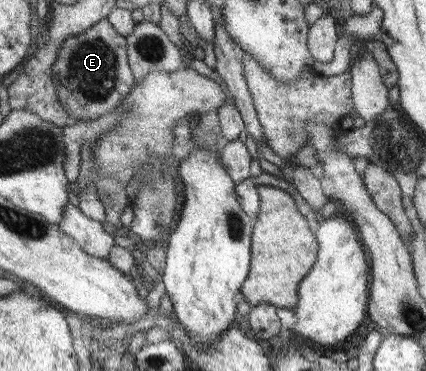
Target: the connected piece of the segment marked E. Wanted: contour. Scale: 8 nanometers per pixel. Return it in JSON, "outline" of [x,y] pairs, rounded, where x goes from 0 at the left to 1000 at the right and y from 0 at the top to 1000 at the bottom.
{"outline":[[[251,51],[197,86],[153,97],[120,194],[134,272],[167,323],[216,326],[275,296],[319,224],[303,186],[296,135],[293,100],[272,92]]]}

